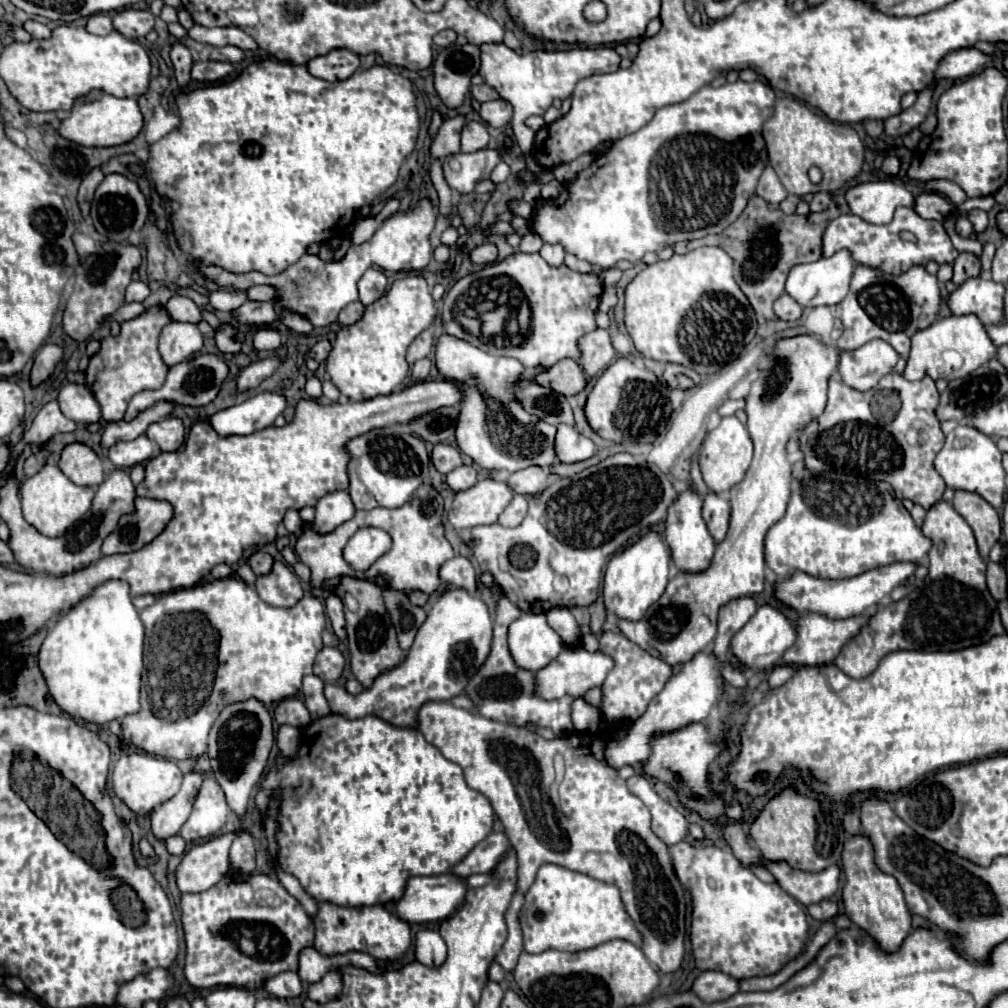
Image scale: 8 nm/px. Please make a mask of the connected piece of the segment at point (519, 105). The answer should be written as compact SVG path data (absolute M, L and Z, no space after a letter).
M482 44L482 66L480 76L488 86L492 86L506 102L512 104L511 126L514 138L523 154L531 153L534 148L535 132L522 131L526 118L532 114L542 116L556 98L564 100L572 94L578 80L600 74L600 72L616 72L620 64L620 56L608 48L572 48L572 50L532 50L532 52L514 52L506 44Z

